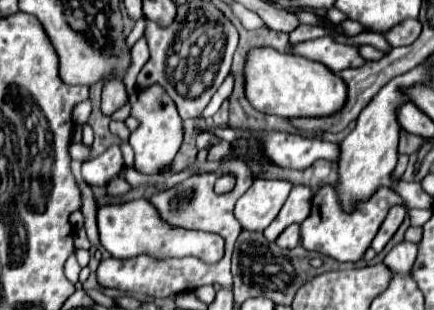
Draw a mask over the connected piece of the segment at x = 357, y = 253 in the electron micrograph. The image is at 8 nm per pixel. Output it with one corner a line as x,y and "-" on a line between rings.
327,183
327,185
319,187
317,193
313,195
311,213
301,223
301,243
305,249
319,251
337,261
357,261
363,257
365,249
371,245
377,229
381,227
383,219
387,217
387,211
393,205
405,205
405,203
397,193
393,193
387,187
381,187
381,191
377,191
377,195
373,195
373,199
365,199
365,203
361,203
361,207
357,207
357,211
345,213
345,211
341,211
341,203
337,203
337,193
333,191
333,185

